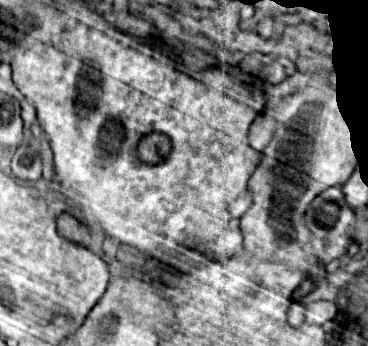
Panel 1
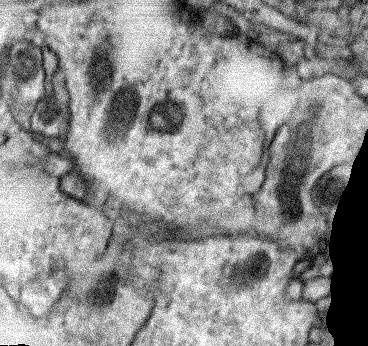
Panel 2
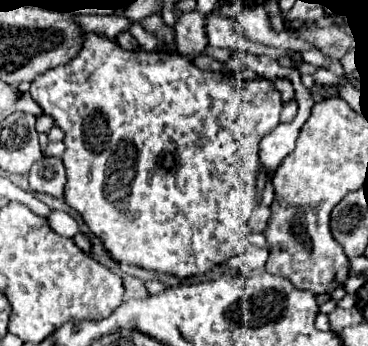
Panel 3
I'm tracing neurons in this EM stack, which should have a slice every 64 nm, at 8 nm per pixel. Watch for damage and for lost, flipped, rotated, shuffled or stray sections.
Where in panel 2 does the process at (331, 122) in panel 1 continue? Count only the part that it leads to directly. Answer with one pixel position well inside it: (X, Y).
(328, 130)

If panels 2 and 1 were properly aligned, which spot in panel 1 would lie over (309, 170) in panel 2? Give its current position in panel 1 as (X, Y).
(302, 193)

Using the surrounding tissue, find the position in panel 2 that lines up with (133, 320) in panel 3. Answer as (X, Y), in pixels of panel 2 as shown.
(113, 264)

